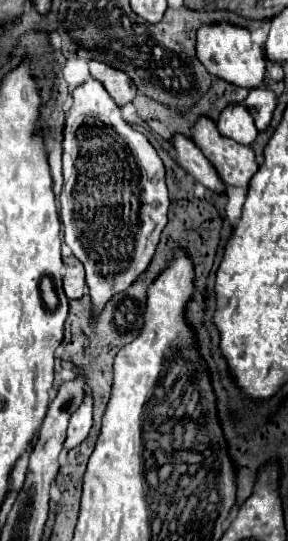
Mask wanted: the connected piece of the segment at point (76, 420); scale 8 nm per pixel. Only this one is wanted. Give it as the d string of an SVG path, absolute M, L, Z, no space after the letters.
M89 393L85 395L85 401L81 403L81 407L77 409L77 413L73 413L73 419L69 421L69 431L67 431L67 441L65 441L65 449L75 449L77 445L81 445L85 441L85 437L89 435L89 429L93 425L93 417L91 417L91 409L93 409L93 401L89 397Z

